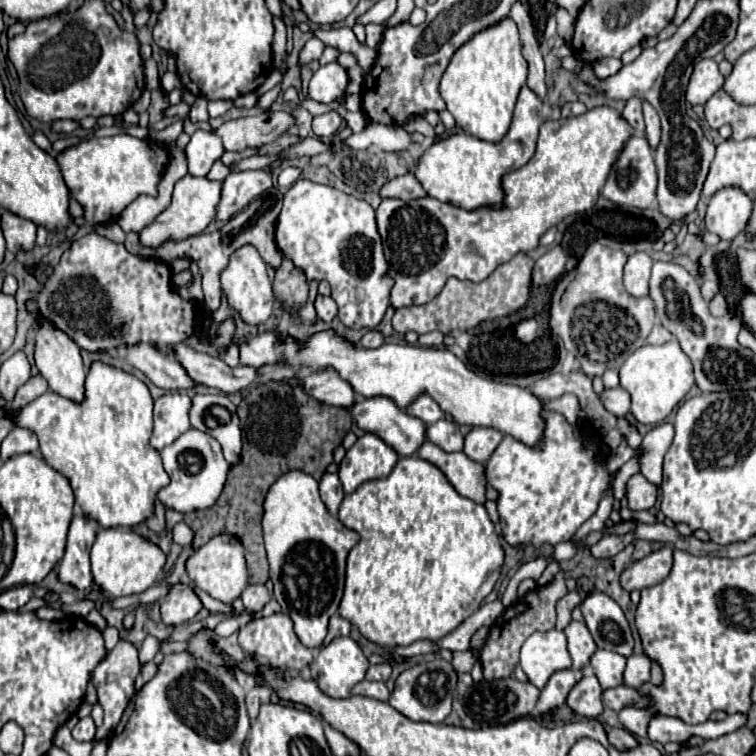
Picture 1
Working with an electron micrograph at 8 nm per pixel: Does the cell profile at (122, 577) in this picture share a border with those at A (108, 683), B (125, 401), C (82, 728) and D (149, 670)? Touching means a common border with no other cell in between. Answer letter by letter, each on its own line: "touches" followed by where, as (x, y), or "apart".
A: apart
B: touches (114, 526)
C: apart
D: apart

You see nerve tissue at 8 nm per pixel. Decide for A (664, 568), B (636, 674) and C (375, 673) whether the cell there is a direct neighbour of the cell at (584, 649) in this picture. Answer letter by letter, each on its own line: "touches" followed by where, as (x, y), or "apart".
A: apart
B: apart
C: apart

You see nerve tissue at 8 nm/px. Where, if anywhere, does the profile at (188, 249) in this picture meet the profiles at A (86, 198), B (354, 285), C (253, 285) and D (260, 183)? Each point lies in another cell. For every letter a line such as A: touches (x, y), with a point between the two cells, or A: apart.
A: touches (106, 222)
B: touches (275, 225)
C: touches (232, 254)
D: touches (249, 203)

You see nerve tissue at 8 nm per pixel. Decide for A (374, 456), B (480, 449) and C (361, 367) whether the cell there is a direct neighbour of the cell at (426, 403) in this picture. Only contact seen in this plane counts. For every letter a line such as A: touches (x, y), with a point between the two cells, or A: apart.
A: apart
B: apart
C: touches (431, 398)

